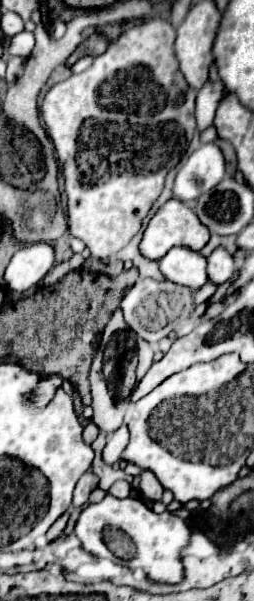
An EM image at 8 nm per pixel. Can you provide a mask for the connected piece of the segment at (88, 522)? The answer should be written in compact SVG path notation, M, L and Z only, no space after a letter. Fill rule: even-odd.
M105 495L105 499L101 503L87 505L83 509L83 513L75 525L75 535L87 553L97 555L97 557L107 557L115 563L123 563L129 569L141 569L147 575L147 579L153 583L181 583L181 579L185 579L185 567L181 563L181 551L191 543L189 525L181 517L177 517L169 511L165 511L161 515L153 513L151 509L147 509L143 505L141 499L133 499L133 497L117 499L113 495ZM109 527L117 527L133 539L133 543L137 547L135 559L121 561L111 551L105 551L107 547L103 541L103 531Z

